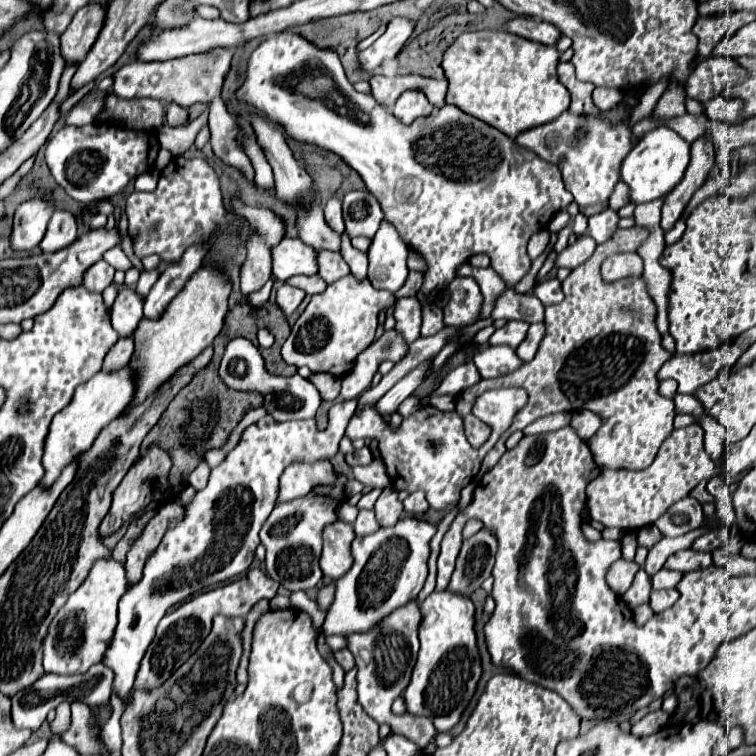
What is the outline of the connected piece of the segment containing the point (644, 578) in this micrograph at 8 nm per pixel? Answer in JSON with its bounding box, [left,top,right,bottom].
[621,568,651,608]

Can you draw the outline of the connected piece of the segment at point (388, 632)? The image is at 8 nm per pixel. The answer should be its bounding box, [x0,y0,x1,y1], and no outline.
[347,600,437,748]

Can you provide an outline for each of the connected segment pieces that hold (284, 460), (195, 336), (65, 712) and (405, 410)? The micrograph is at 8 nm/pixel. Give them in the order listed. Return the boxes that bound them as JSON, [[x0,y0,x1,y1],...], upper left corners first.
[[103,398,357,698],[127,268,231,408],[50,702,71,733],[397,396,419,418]]

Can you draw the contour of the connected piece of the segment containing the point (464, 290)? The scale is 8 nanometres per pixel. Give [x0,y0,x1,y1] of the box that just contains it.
[445,278,483,326]

